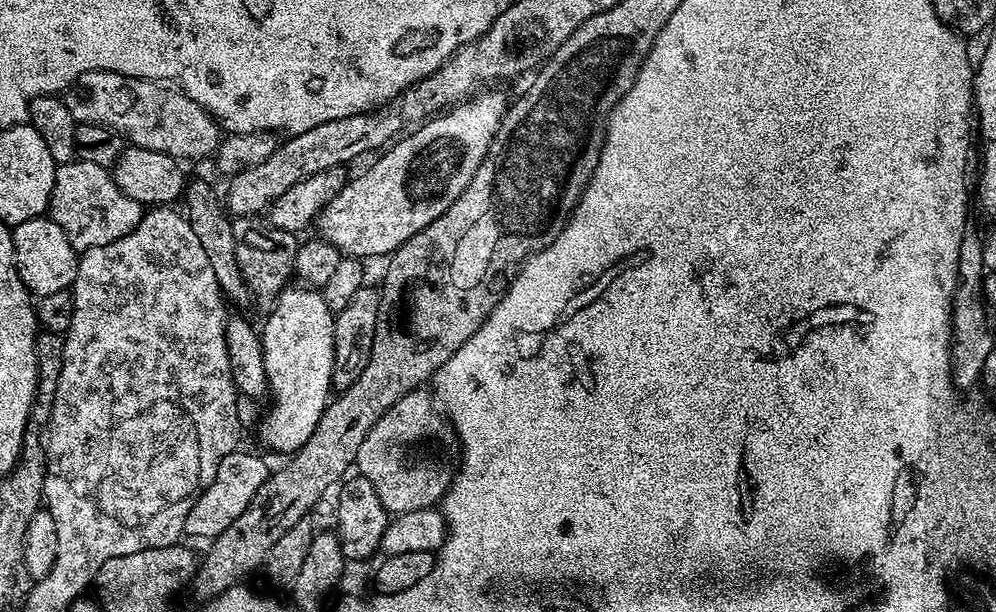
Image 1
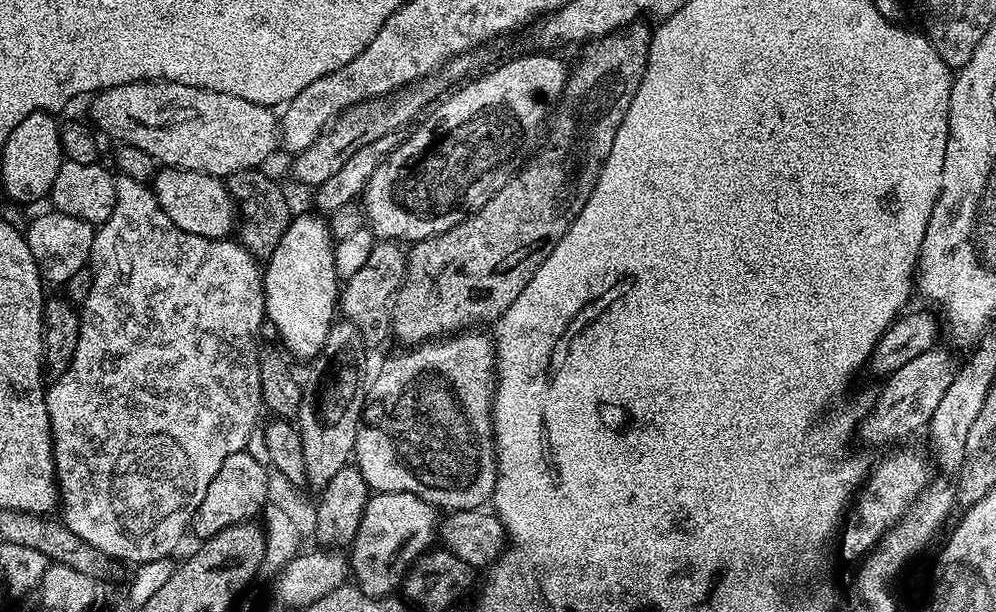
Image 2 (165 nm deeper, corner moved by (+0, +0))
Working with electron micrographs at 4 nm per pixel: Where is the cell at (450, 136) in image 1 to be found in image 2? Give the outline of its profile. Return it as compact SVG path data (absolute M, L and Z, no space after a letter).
M556 54L538 55L542 56L520 56L517 60L508 60L501 68L477 80L461 83L457 92L448 97L445 95L415 125L416 132L401 139L399 146L384 159L378 170L374 170L370 182L364 187L362 207L373 237L381 241L415 242L442 234L463 224L472 213L486 206L488 199L502 190L502 186L506 186L506 182L510 182L510 178L524 167L537 151L542 129L550 116L550 106L559 101L570 71L569 65L564 65Z

